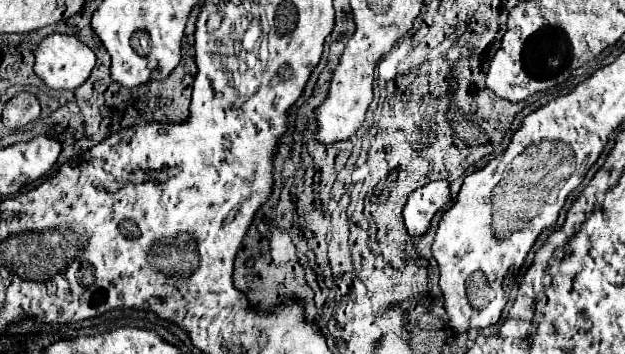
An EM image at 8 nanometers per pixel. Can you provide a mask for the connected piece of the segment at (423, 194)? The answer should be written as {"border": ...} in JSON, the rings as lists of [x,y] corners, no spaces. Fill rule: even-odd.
{"border":[[[437,180],[429,182],[423,188],[417,188],[409,194],[409,200],[403,208],[405,228],[411,236],[423,236],[431,224],[431,218],[437,210],[443,210],[449,204],[449,182]]]}

